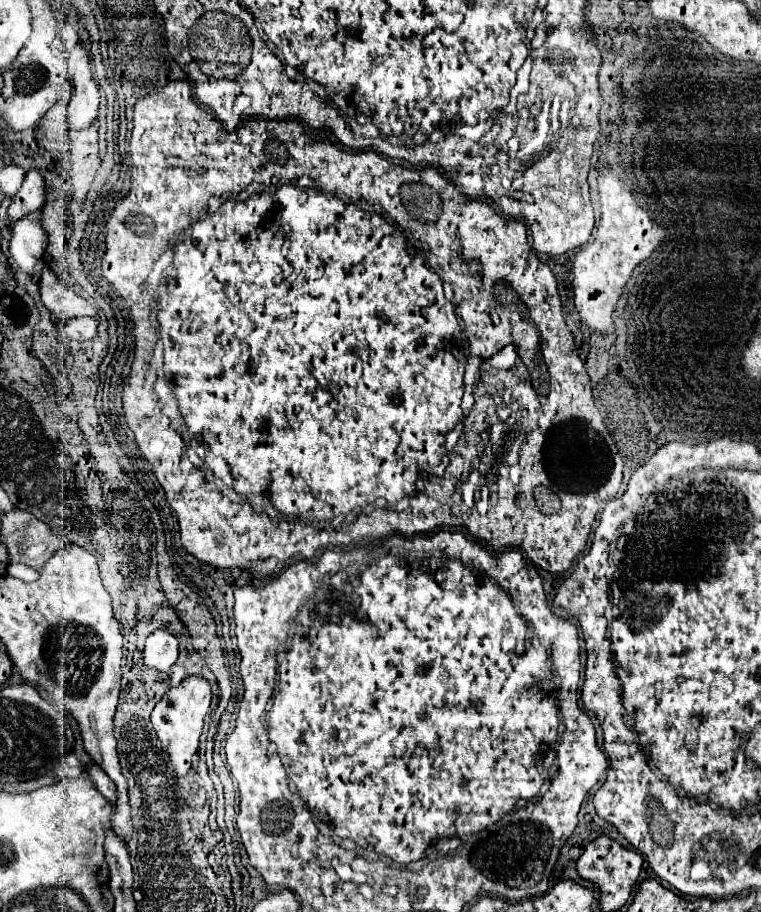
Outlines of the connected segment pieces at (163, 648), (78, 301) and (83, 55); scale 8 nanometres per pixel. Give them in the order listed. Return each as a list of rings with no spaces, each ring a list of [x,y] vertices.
[[[154,631],[144,645],[144,663],[156,671],[168,671],[178,657],[178,641],[168,631]]]
[[[44,265],[40,275],[40,297],[44,307],[50,313],[58,315],[60,319],[78,317],[78,315],[92,315],[92,317],[98,315],[96,309],[86,299],[64,287],[48,265]]]
[[[78,45],[70,51],[68,69],[70,69],[74,91],[68,107],[66,125],[68,129],[82,131],[88,125],[92,125],[98,115],[98,85],[92,79],[90,61],[84,47]]]

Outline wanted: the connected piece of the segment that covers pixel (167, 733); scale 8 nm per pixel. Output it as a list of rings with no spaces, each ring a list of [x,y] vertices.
[[[188,677],[176,689],[170,689],[152,711],[150,721],[162,743],[162,751],[166,751],[170,757],[170,765],[176,777],[184,777],[192,769],[192,757],[198,753],[198,741],[204,729],[204,717],[210,711],[210,699],[212,699],[212,693],[210,693],[208,681],[202,677]]]

